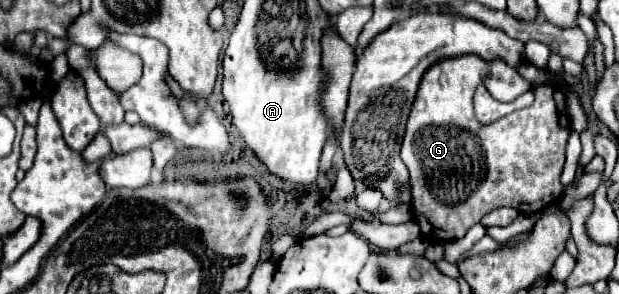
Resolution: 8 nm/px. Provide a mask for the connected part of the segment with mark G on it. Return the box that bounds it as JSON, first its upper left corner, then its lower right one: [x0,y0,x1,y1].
[400,56,570,242]

